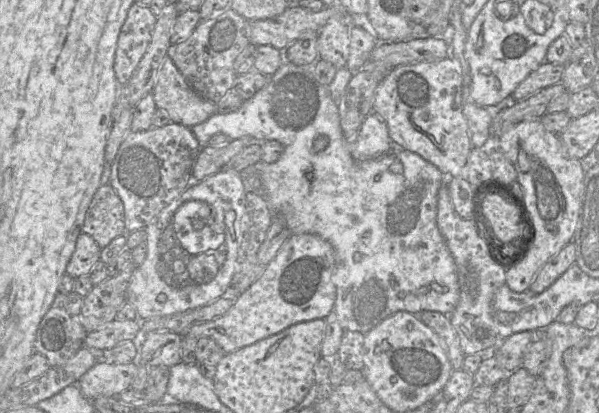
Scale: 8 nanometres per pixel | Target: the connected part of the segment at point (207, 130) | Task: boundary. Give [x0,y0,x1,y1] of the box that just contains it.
[191,56,460,334]

